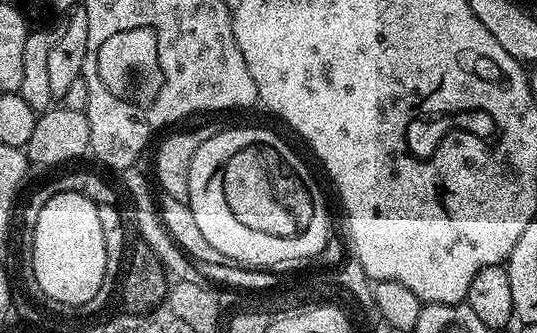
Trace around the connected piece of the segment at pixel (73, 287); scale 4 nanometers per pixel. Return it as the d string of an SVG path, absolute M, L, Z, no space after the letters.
M62 193L53 195L53 199L49 199L45 207L41 207L41 211L34 214L36 227L32 243L33 271L36 273L40 291L47 299L54 301L56 306L88 306L100 294L107 260L105 259L105 235L101 231L102 215L99 214L99 208L100 206L90 201L85 195Z

